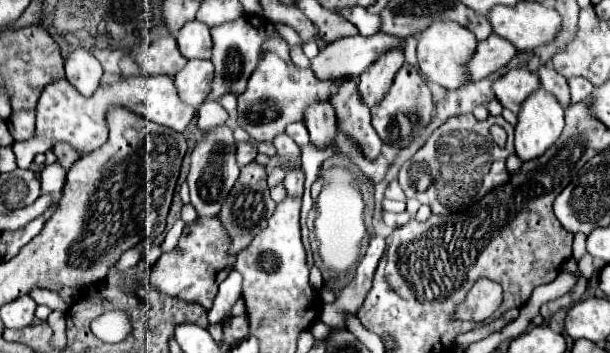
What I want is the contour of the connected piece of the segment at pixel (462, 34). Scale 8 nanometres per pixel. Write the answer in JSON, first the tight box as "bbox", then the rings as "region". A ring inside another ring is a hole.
{"bbox":[416,21,476,89],"region":[[[432,21],[420,35],[418,35],[418,49],[416,49],[416,55],[418,55],[418,63],[420,63],[420,69],[422,73],[436,85],[442,85],[446,89],[458,89],[462,87],[468,77],[466,77],[466,71],[462,69],[464,63],[468,61],[470,53],[474,53],[476,49],[476,37],[466,29],[462,27],[460,23],[456,21]]]}

